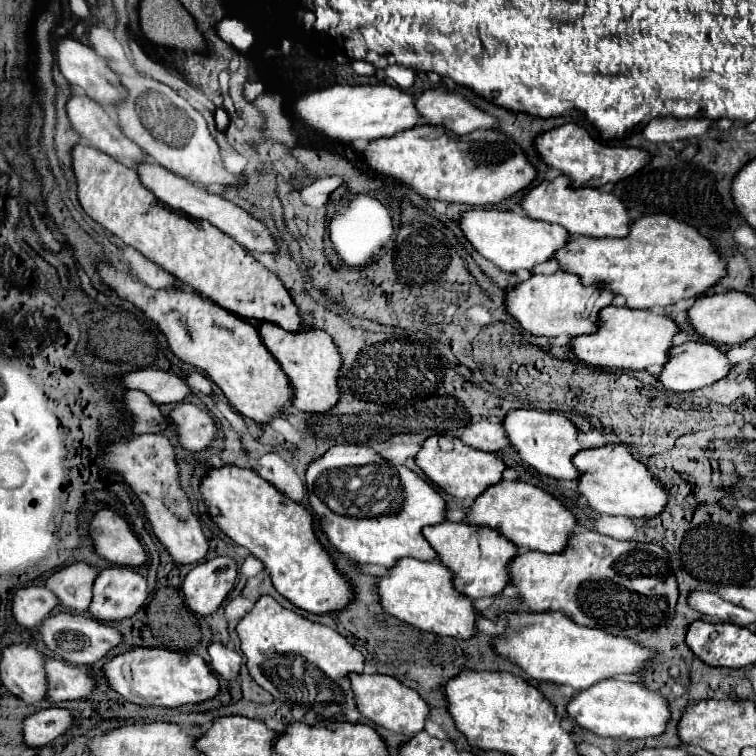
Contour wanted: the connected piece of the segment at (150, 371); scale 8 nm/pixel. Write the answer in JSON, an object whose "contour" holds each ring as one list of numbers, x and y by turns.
{"contour":[[143,368,125,374,121,384,125,384,129,390,147,392,157,404,179,404,191,396,191,388,181,376,155,368]]}

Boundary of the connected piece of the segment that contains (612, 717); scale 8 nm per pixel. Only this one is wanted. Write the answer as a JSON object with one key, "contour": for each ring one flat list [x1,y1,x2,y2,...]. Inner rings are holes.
{"contour":[[603,680,591,688,575,694,567,706,567,712,581,728,595,732,597,736,609,738,653,738,661,736,671,720,669,700,659,692,653,692,641,684,621,682,621,680]]}

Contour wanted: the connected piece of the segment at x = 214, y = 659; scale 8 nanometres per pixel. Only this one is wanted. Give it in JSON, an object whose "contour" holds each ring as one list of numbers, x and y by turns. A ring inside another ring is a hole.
{"contour":[[211,642,207,646,209,656,211,656,211,668,225,680,233,680,239,672,239,662,241,656,233,650,229,650,225,644,221,642]]}

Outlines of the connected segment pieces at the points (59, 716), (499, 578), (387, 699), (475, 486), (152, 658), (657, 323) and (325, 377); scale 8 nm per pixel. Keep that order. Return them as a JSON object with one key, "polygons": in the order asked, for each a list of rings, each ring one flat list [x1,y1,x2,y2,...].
{"polygons":[[[45,708,25,720,25,744,31,748,51,744,71,732,77,718,65,708]],[[443,522,437,526,427,526,423,534,429,540,429,544,437,550,441,564,453,570,455,586,465,596,471,596,471,598,497,596,503,592,505,586,511,584,509,564,517,556,517,546,497,530,489,526,477,526,477,524,465,524,465,522,461,524]],[[351,674,349,680,353,684,359,712,365,718,369,718,373,724,383,726,383,728,393,730,393,732,399,732,399,734,405,734,405,736,415,736,417,732,423,730,427,716,429,716,429,706,415,690,401,684,393,676,385,676,385,674,377,674,377,676]],[[431,436,421,446,421,450,417,454,417,464,421,466,421,470,425,472,425,476,433,484,441,486,451,496,475,500,477,496,481,496,485,492,485,488,489,488,491,484,499,484,501,482,507,464,499,456,495,456,491,452,475,450,475,448,467,446,465,442,461,442,457,438,453,440,453,444,455,444,453,450,443,450,441,444,439,444,439,436]],[[133,648,131,652,119,654,105,662,105,676,115,692,139,706,179,708,211,700,219,694,219,682,201,656,163,648]],[[607,306,601,310,599,330,595,334,573,338,573,354,585,364,597,368,621,368,621,370,651,370,661,372,669,362,669,350,673,338,679,334,679,324,667,314,655,314,649,310,633,310,627,306]],[[261,324,259,326,261,338,269,352,279,360,285,374,293,386,293,408,311,414,325,414,329,412,341,396,339,388,339,372,341,372,341,354,327,332,321,330,307,330,307,332,285,332,275,324]]]}

